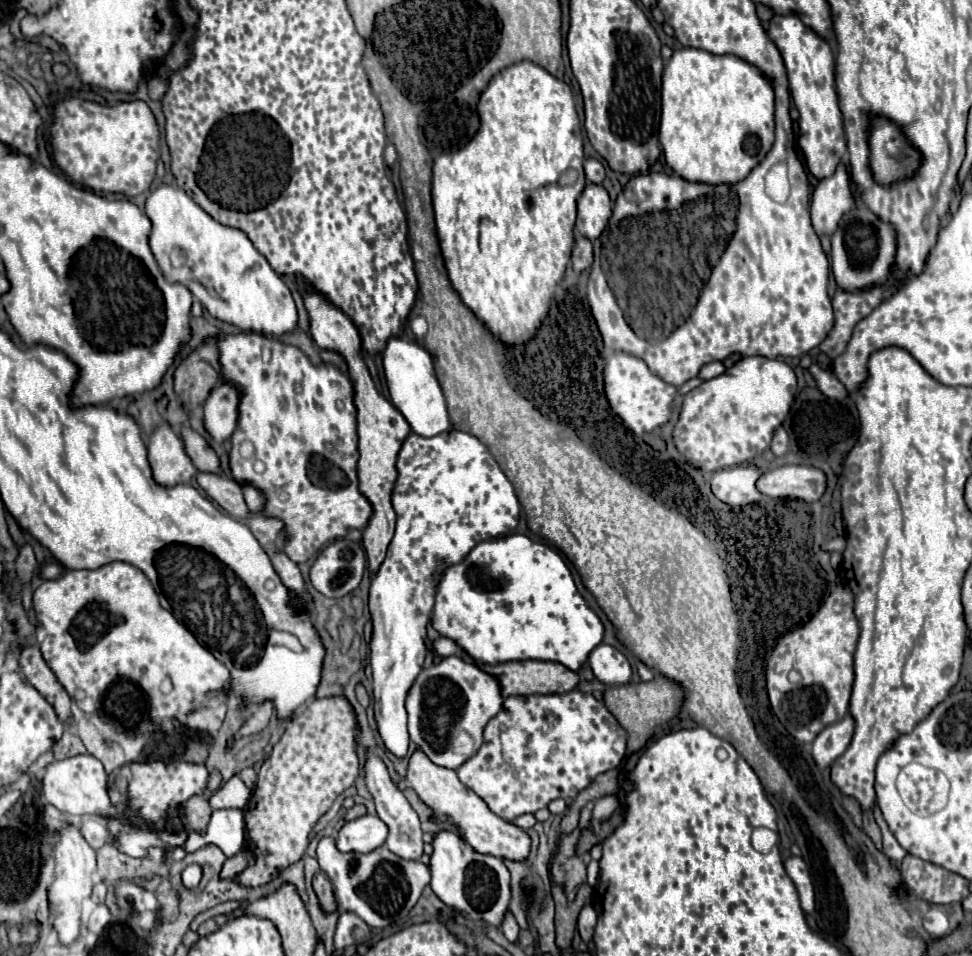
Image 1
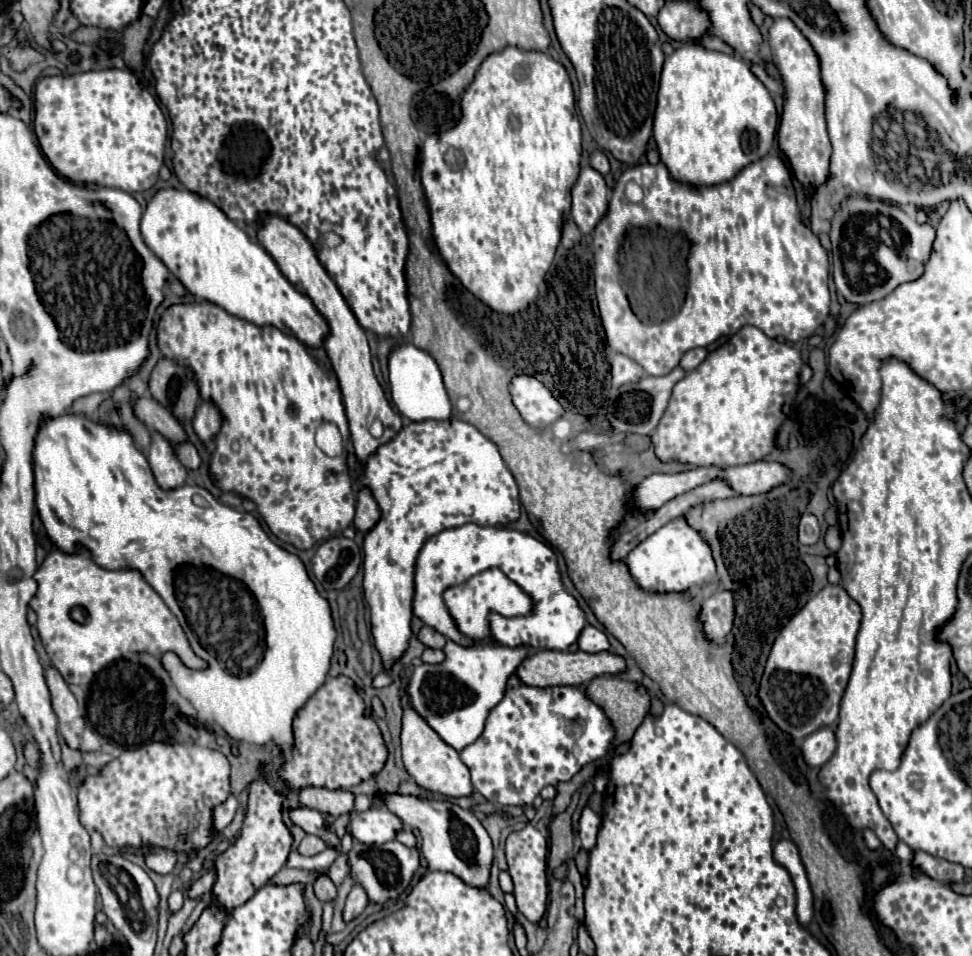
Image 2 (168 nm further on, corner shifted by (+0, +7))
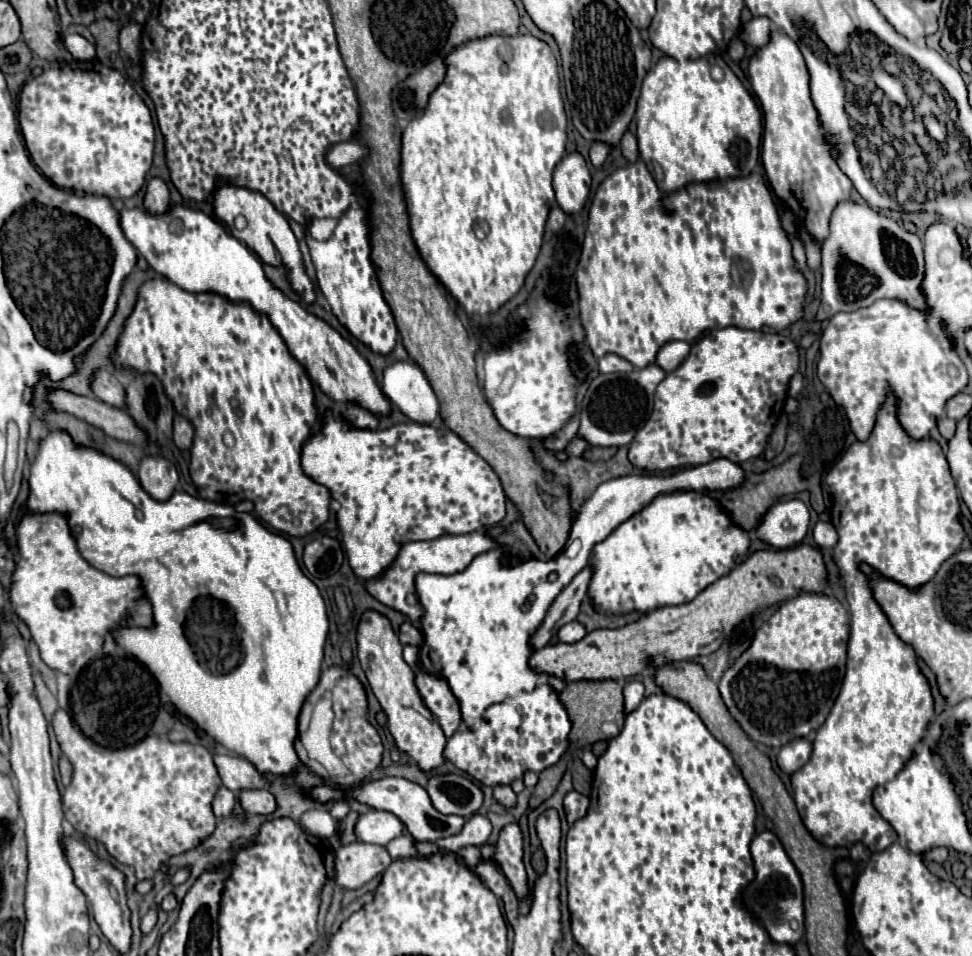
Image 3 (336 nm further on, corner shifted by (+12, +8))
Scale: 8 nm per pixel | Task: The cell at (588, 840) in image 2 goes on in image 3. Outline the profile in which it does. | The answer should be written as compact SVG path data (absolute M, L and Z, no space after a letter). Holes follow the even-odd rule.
M576 790L568 792L564 798L564 814L566 814L568 824L572 826L578 818L586 816L586 812L588 812L588 798L578 794Z

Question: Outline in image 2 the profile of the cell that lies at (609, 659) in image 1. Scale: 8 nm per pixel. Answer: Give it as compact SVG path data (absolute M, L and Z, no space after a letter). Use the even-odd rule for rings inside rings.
M592 625L584 627L584 633L580 633L576 643L586 653L598 653L598 651L608 651L610 649L610 643L608 643L606 635Z

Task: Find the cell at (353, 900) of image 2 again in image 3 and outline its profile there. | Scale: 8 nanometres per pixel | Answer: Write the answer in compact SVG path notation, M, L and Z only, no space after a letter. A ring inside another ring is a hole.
M352 842L340 846L336 852L334 884L342 890L358 890L370 882L378 872L388 868L392 858L384 846Z

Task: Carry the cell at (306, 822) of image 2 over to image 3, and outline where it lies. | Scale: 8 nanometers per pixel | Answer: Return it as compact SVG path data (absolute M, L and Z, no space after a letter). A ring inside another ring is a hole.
M264 788L262 790L242 790L240 802L248 814L266 814L268 816L278 808L274 794Z

